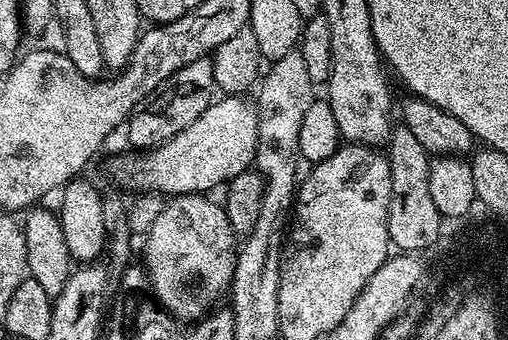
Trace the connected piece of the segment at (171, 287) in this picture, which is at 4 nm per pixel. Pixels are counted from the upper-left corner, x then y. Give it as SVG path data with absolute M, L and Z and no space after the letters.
M206 194L173 197L163 203L160 214L144 236L144 271L148 288L154 291L153 299L171 316L186 322L207 315L219 303L217 300L229 293L238 262L234 227L228 222L225 207L210 199L214 198Z

